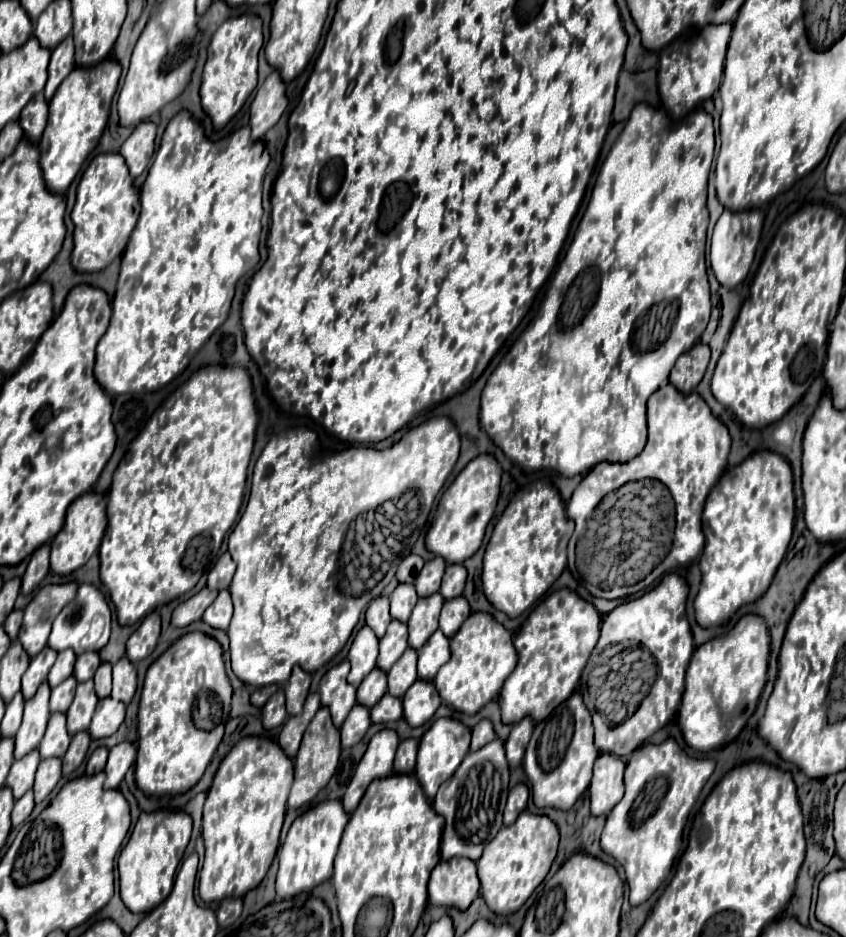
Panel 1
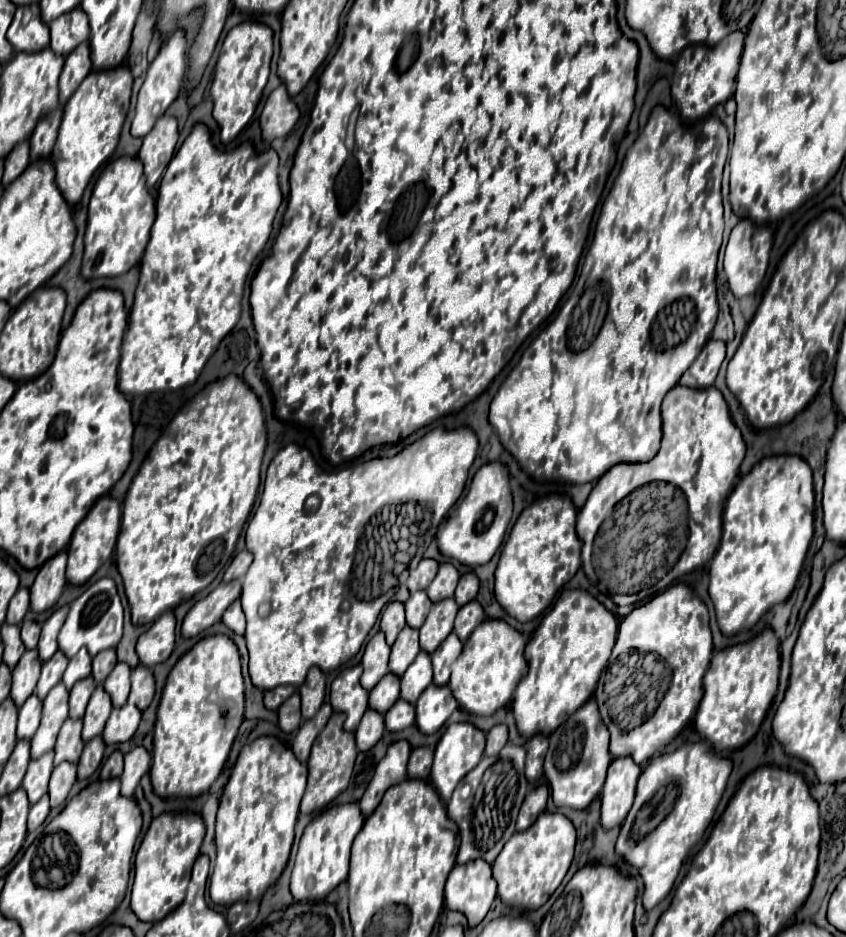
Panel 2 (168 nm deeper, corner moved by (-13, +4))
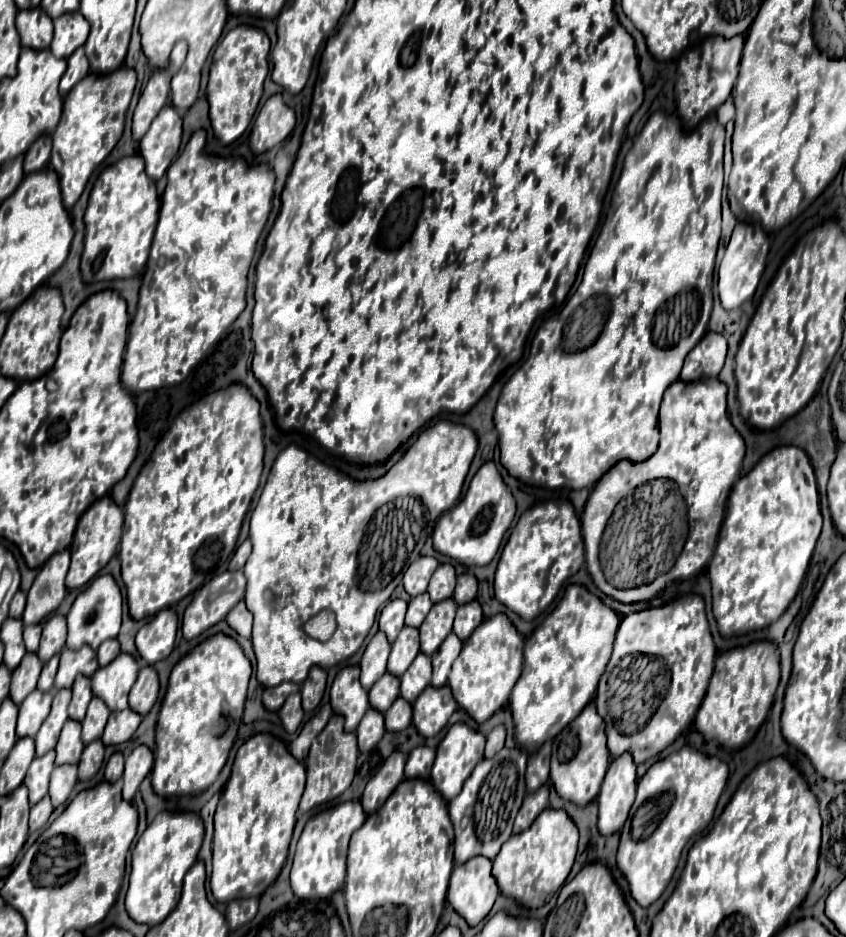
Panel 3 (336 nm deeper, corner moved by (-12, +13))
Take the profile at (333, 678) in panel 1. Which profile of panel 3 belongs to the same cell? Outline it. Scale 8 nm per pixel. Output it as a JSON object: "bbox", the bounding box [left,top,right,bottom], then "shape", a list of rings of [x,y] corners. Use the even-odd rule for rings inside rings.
{"bbox":[331,666,369,732],"shape":[[[345,666],[333,680],[331,706],[335,714],[345,718],[345,730],[353,732],[369,710],[367,690],[359,682],[359,666]]]}

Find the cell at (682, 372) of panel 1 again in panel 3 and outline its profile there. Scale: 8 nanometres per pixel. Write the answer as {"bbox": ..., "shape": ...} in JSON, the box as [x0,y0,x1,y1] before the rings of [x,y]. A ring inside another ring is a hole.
{"bbox":[681,332,727,382],"shape":[[[707,332],[701,342],[687,354],[681,370],[681,380],[691,382],[699,378],[715,378],[725,362],[727,340],[721,334]]]}

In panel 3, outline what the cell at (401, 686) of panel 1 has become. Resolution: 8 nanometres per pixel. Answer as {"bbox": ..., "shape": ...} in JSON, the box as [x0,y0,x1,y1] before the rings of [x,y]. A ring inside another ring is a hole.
{"bbox":[401,652,431,704],"shape":[[[423,652],[417,654],[413,664],[401,676],[401,696],[411,704],[417,700],[417,694],[429,686],[431,680],[431,658]]]}

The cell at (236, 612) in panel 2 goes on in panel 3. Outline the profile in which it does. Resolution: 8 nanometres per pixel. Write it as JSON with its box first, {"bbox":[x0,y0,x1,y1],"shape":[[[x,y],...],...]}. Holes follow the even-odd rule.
{"bbox":[227,600,253,638],"shape":[[[241,600],[229,614],[227,614],[227,624],[241,636],[249,638],[251,636],[251,622],[253,622],[253,616],[251,612],[245,608],[245,602]]]}

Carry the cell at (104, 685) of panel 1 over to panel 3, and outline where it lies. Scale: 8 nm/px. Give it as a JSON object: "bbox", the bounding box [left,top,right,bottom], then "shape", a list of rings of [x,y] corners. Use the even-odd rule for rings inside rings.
{"bbox":[93,654,139,712],"shape":[[[119,654],[109,666],[99,668],[93,674],[93,694],[115,712],[127,708],[127,694],[137,680],[139,664],[131,654]]]}

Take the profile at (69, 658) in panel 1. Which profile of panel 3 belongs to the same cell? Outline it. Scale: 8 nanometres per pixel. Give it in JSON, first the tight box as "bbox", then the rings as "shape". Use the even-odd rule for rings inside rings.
{"bbox":[55,646,99,688],"shape":[[[83,646],[81,650],[61,650],[61,664],[55,678],[57,688],[71,688],[77,674],[93,676],[93,672],[99,668],[97,654],[91,646]]]}

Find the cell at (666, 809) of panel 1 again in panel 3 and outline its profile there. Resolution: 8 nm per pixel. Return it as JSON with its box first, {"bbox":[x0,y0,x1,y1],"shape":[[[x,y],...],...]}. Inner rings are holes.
{"bbox":[617,744,729,908],"shape":[[[685,744],[681,750],[655,762],[639,780],[637,798],[621,830],[617,852],[617,866],[625,874],[637,904],[647,908],[663,894],[685,844],[711,822],[727,776],[729,768],[725,762]]]}

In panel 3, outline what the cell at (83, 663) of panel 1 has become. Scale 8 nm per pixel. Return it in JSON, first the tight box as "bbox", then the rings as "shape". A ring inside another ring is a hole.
{"bbox":[97,640,119,666],"shape":[[[109,640],[109,642],[103,642],[97,650],[97,660],[99,660],[99,666],[107,666],[113,658],[119,656],[119,642],[117,640]]]}

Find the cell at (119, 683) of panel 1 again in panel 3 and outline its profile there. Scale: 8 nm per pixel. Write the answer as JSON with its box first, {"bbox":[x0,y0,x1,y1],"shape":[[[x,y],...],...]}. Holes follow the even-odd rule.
{"bbox":[129,666,159,716],"shape":[[[145,666],[139,670],[139,676],[129,692],[129,706],[137,710],[141,716],[145,716],[151,706],[155,704],[159,694],[159,678],[153,666]]]}

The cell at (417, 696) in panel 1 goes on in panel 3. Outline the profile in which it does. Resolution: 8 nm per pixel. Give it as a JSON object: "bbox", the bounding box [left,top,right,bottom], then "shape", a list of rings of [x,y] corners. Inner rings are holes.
{"bbox":[413,686,457,736],"shape":[[[427,686],[413,702],[413,724],[421,736],[435,736],[457,710],[457,702],[449,686]]]}

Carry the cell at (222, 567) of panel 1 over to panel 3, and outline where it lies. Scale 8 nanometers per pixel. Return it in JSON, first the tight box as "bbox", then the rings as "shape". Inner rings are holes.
{"bbox":[229,540,251,572],"shape":[[[245,540],[245,542],[235,550],[235,554],[233,554],[231,562],[229,562],[229,570],[231,570],[231,572],[241,570],[241,568],[245,566],[249,554],[251,554],[251,540]]]}

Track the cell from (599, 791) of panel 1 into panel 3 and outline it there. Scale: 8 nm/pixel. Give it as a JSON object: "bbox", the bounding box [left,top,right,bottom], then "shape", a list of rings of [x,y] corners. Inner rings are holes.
{"bbox":[597,752,637,836],"shape":[[[629,752],[617,756],[603,780],[601,792],[597,796],[599,802],[599,832],[603,836],[609,836],[625,824],[625,818],[629,816],[629,808],[635,800],[635,788],[637,788],[637,774],[635,774],[635,762]]]}

